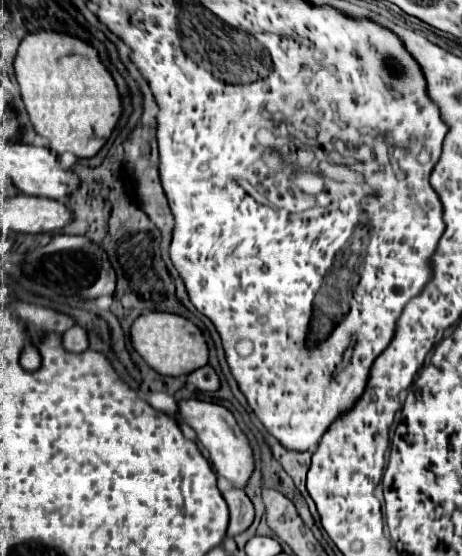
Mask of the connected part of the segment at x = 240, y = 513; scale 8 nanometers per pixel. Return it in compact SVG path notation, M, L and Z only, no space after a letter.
M232 488L230 492L224 492L224 500L230 508L230 524L228 524L228 538L244 532L252 520L254 520L254 506L250 498L244 494L244 490Z

